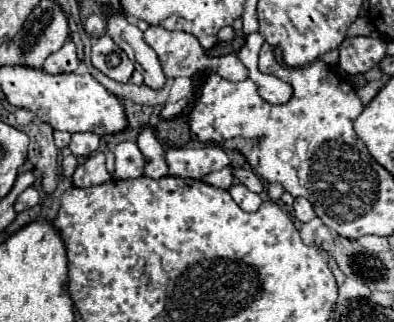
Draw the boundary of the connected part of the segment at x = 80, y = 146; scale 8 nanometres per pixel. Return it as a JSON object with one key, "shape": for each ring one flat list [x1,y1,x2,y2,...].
{"shape":[[74,133,70,141,70,151,76,157,90,157,98,149,100,137,96,133]]}

